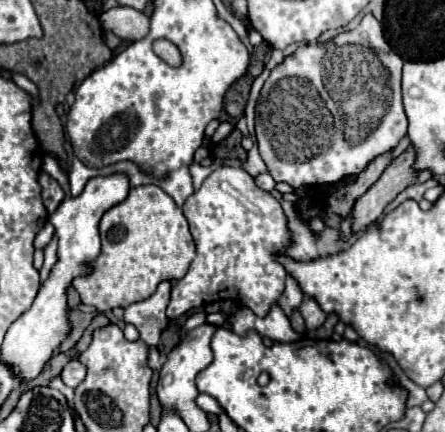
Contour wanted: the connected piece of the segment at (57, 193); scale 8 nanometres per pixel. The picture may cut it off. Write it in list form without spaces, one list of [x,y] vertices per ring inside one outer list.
[[[45,171],[39,173],[39,185],[41,185],[41,197],[43,197],[43,203],[45,203],[45,209],[49,213],[53,213],[57,209],[57,205],[63,201],[65,197],[65,191],[61,189],[61,185],[49,177]]]

